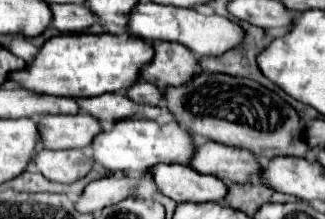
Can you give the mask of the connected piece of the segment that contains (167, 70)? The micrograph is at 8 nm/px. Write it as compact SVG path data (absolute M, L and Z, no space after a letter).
M152 42L156 54L154 60L142 70L142 80L166 88L166 86L182 86L200 72L198 60L186 46L178 42Z

